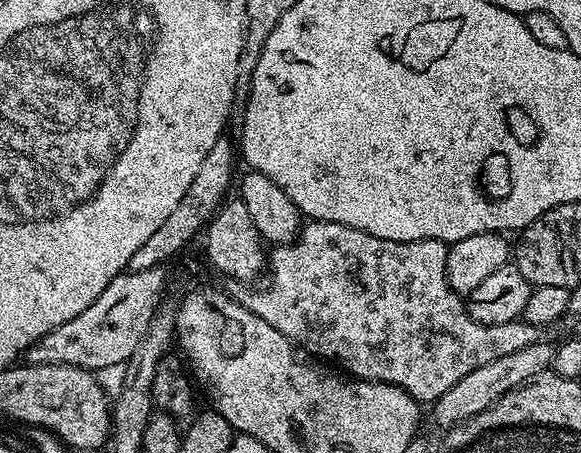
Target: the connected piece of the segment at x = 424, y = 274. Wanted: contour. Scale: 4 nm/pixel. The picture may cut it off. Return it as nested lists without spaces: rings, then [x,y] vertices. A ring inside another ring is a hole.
[[[310,219],[303,224],[297,237],[289,245],[275,245],[269,250],[268,278],[270,277],[270,282],[263,289],[254,289],[251,293],[241,294],[240,300],[245,309],[252,311],[260,319],[264,319],[264,323],[268,323],[268,327],[276,327],[276,331],[280,331],[280,335],[284,335],[299,349],[305,349],[311,357],[321,359],[323,362],[345,371],[351,378],[395,385],[419,403],[425,403],[425,401],[433,403],[438,400],[440,395],[444,395],[444,391],[448,391],[448,387],[460,383],[460,379],[464,379],[464,375],[476,371],[476,367],[484,367],[484,363],[492,363],[492,359],[504,359],[504,355],[512,355],[512,351],[520,351],[539,340],[540,337],[540,330],[536,326],[529,325],[521,319],[509,321],[503,325],[476,323],[476,319],[472,319],[472,315],[468,315],[465,300],[456,291],[450,289],[446,274],[447,248],[447,242],[436,239],[385,241],[376,235],[368,235],[364,231],[353,229],[347,225]]]

